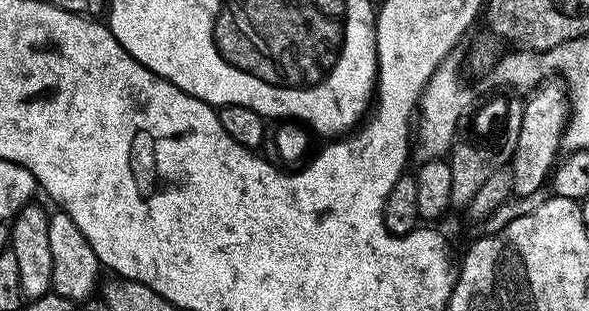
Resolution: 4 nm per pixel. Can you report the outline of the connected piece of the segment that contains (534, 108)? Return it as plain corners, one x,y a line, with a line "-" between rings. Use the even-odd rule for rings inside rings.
556,80
548,81
536,86
531,93
533,98
523,104
523,123
519,127
519,139
515,141
513,160
508,166
511,171
513,197
517,199
533,197
544,185
546,188
563,149
561,140
569,123
571,102
564,84

